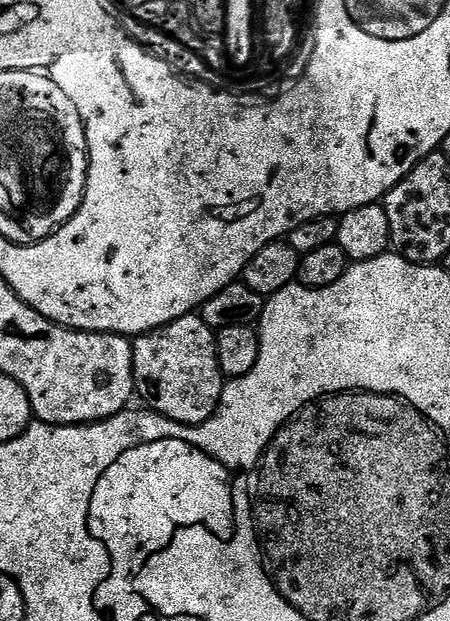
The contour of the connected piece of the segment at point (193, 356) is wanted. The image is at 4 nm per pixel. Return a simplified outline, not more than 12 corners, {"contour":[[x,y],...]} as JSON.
{"contour":[[203,314],[135,336],[143,406],[186,427],[226,380]]}

